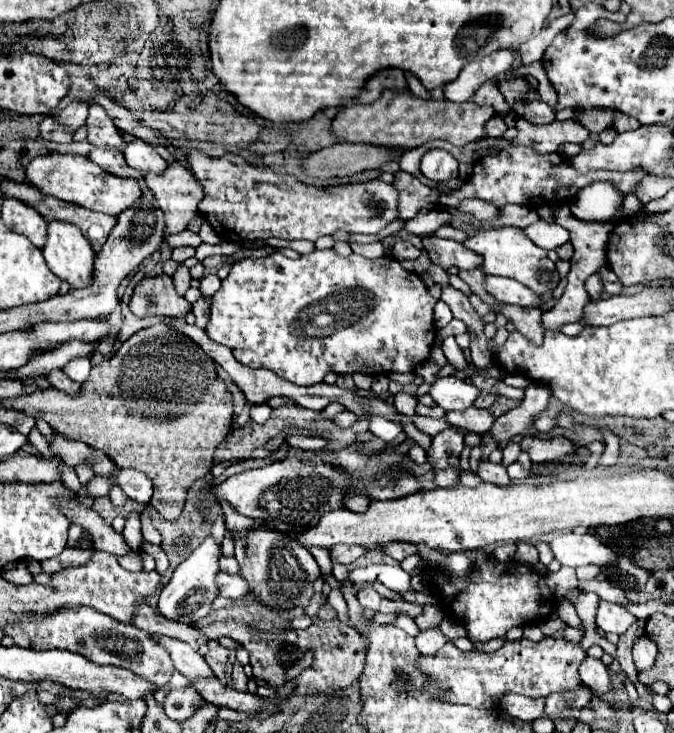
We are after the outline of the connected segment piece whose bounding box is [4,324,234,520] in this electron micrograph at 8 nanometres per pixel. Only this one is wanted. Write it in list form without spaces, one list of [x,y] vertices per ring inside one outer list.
[[[168,324],[144,328],[128,338],[112,358],[92,368],[88,380],[82,382],[82,388],[76,396],[68,396],[58,388],[48,388],[20,398],[8,398],[4,404],[32,418],[44,418],[54,430],[70,440],[104,450],[104,454],[118,468],[138,468],[140,472],[146,472],[154,484],[154,496],[150,504],[166,520],[176,520],[180,516],[188,488],[210,472],[212,454],[230,432],[230,420],[234,414],[232,394],[224,380],[216,374],[214,360],[206,356],[198,344]]]

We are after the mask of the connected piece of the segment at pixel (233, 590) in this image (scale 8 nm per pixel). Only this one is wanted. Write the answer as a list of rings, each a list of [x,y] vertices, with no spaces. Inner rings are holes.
[[[222,574],[218,578],[218,590],[220,590],[220,596],[226,596],[226,598],[246,598],[250,594],[250,586],[246,580],[242,580],[240,574],[236,576]]]

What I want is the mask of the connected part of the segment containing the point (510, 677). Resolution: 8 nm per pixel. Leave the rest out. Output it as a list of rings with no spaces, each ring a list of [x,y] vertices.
[[[546,636],[540,642],[530,642],[526,638],[506,642],[494,654],[478,650],[460,652],[454,644],[446,644],[436,656],[422,656],[420,666],[422,672],[426,672],[444,688],[444,700],[490,710],[492,698],[502,698],[506,692],[524,694],[530,698],[546,698],[552,692],[576,688],[578,684],[582,684],[582,680],[578,680],[578,664],[584,658],[586,652],[576,642]]]

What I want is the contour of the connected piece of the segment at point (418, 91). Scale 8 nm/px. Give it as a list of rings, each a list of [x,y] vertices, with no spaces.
[[[410,72],[405,73],[405,78],[408,83],[408,87],[413,94],[424,98],[424,100],[429,100],[431,98],[430,92],[425,89],[421,82]]]

